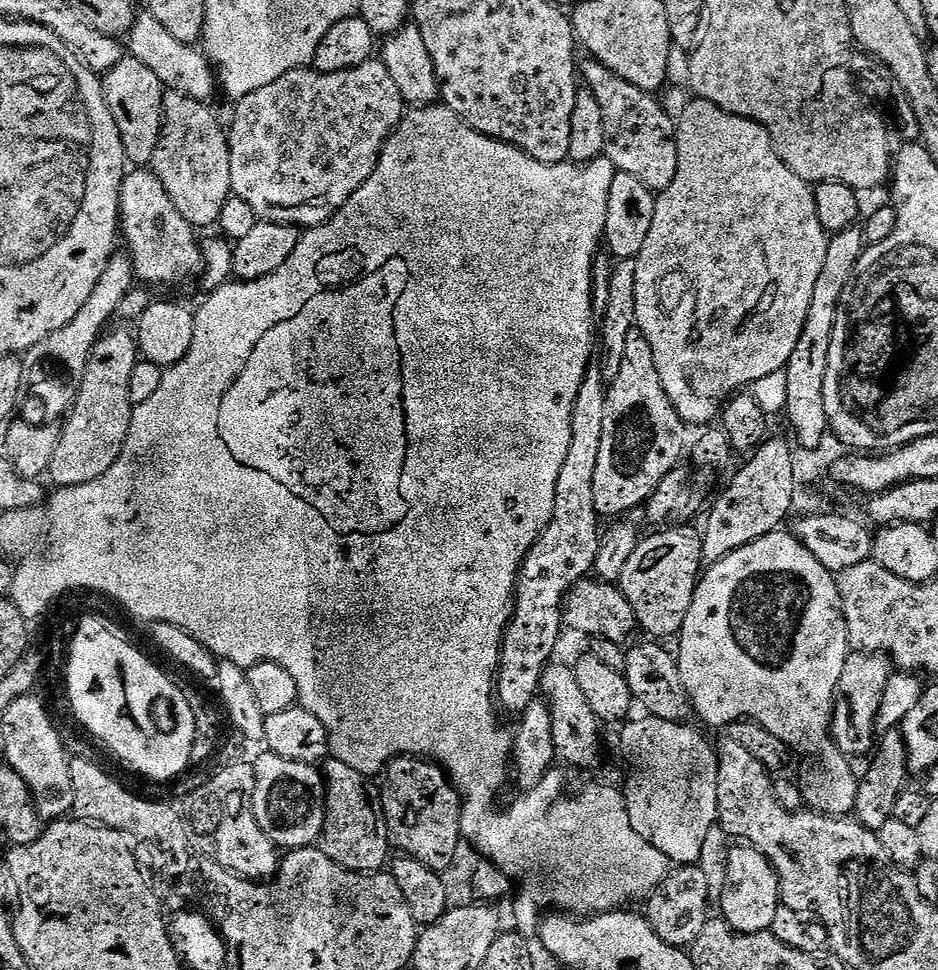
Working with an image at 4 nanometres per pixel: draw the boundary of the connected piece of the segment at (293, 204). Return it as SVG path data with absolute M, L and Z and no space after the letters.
M373 58L350 70L318 72L309 66L295 68L278 82L246 94L235 105L232 129L227 129L230 150L231 195L249 203L260 220L294 224L301 230L324 224L374 174L384 144L406 115L398 85L383 60Z

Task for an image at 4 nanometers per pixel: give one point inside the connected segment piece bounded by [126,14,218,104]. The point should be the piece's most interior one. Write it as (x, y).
(183, 68)

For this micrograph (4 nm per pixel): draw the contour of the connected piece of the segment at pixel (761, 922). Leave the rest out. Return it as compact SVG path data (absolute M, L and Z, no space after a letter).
M751 846L730 847L730 862L726 866L728 881L723 886L722 898L718 901L721 917L736 932L760 933L769 931L774 922L774 915L781 904L780 880L770 862L757 848Z

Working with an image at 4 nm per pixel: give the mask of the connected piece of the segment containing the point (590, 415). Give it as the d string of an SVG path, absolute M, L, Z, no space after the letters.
M589 367L578 390L578 398L574 398L570 450L566 450L566 462L562 462L562 470L558 470L558 486L554 486L554 514L524 559L516 581L516 607L504 632L500 669L496 672L495 699L505 713L523 714L530 702L537 699L540 675L555 657L552 655L560 644L560 632L564 628L564 598L579 580L589 579L596 566L602 517L594 506L594 470L598 466L598 453L602 451L602 421L607 397L606 381L599 367Z

